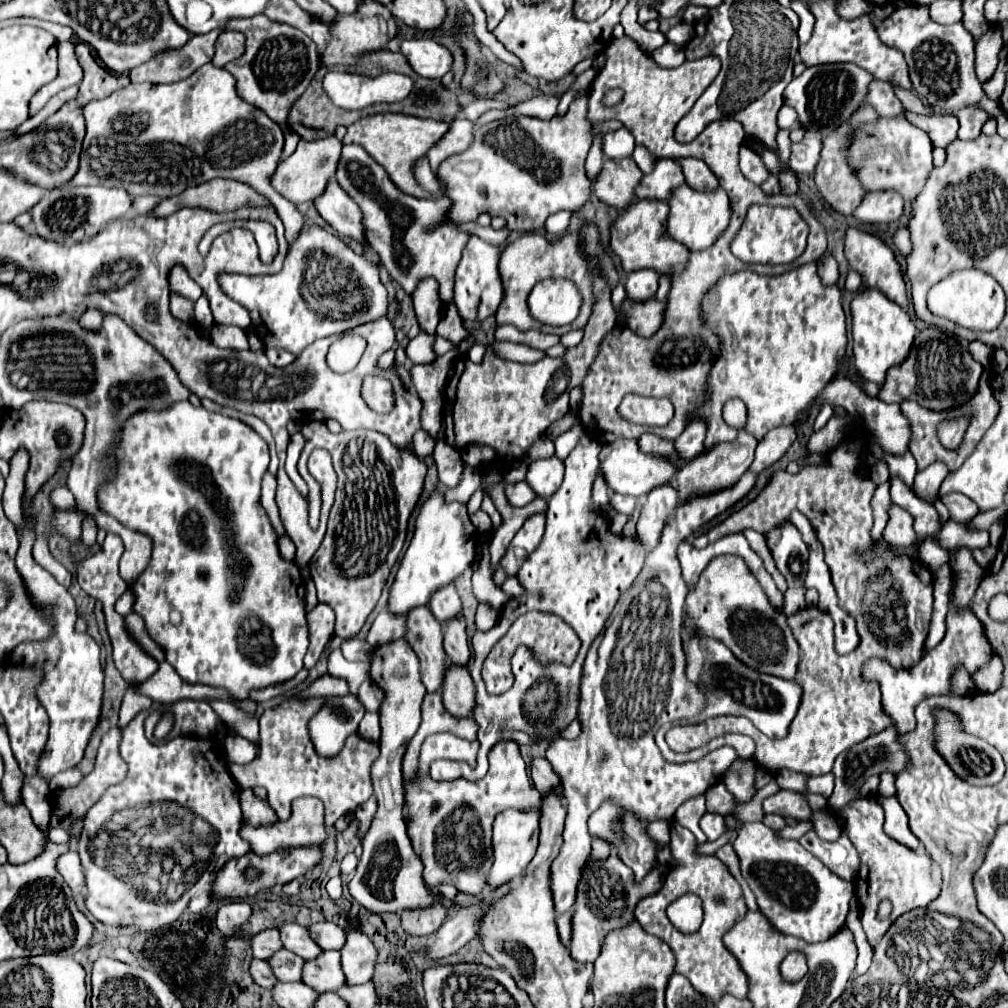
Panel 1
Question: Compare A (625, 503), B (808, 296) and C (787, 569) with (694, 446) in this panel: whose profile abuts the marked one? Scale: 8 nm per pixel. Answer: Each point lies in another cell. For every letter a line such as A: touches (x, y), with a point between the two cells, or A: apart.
A: apart
B: touches (705, 431)
C: apart

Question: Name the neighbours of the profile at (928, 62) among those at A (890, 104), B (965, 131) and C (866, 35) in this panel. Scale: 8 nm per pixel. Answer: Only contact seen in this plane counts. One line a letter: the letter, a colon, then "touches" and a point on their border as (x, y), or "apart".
A: apart
B: touches (975, 109)
C: touches (898, 50)

